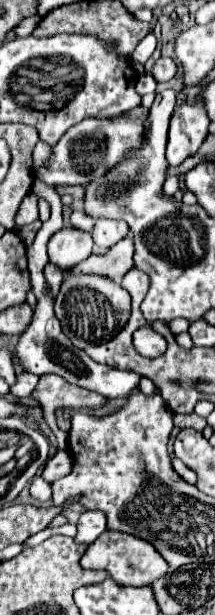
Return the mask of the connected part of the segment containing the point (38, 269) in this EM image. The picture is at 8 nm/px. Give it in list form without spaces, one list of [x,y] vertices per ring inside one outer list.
[[[36,181],[34,187],[32,187],[34,195],[48,201],[50,209],[52,209],[52,217],[40,227],[40,231],[36,233],[36,239],[34,243],[28,247],[28,271],[30,271],[30,281],[32,281],[32,291],[38,299],[36,307],[34,307],[34,315],[32,315],[32,323],[26,327],[26,331],[20,335],[18,343],[16,343],[16,357],[18,357],[18,363],[22,367],[22,371],[28,371],[28,373],[36,373],[36,375],[46,375],[46,373],[56,373],[60,377],[64,377],[68,383],[74,383],[74,385],[80,385],[80,387],[86,387],[86,389],[92,389],[104,397],[128,397],[132,389],[138,387],[140,383],[140,375],[134,373],[134,371],[120,371],[120,369],[112,369],[108,365],[100,365],[96,363],[94,359],[90,359],[84,351],[80,351],[78,347],[74,347],[70,343],[70,339],[62,333],[62,327],[60,327],[60,321],[56,319],[54,315],[54,299],[52,295],[48,293],[48,283],[46,283],[46,277],[44,277],[44,265],[48,263],[48,255],[46,255],[46,243],[48,239],[60,231],[64,225],[62,225],[62,201],[60,201],[60,195],[50,187],[50,185],[44,185],[42,181]]]

